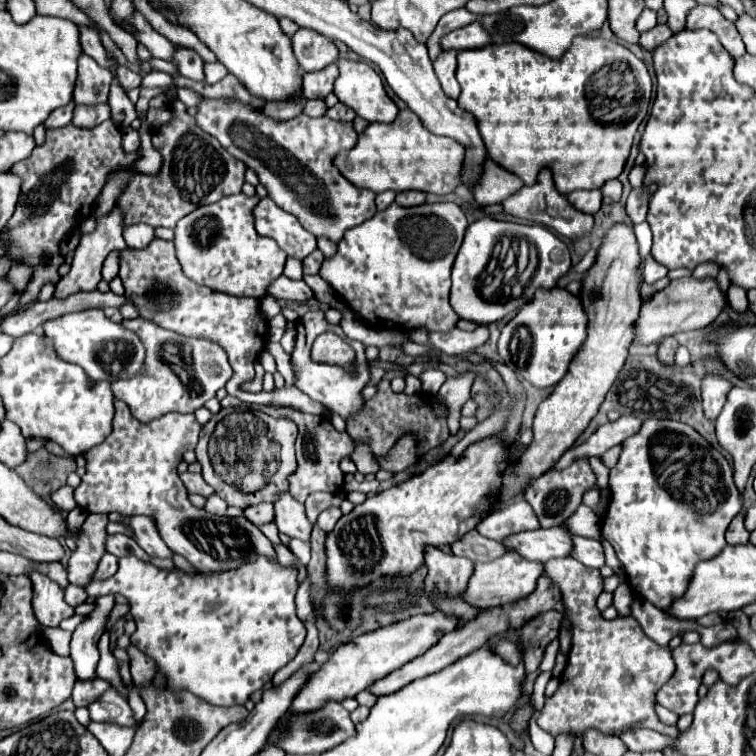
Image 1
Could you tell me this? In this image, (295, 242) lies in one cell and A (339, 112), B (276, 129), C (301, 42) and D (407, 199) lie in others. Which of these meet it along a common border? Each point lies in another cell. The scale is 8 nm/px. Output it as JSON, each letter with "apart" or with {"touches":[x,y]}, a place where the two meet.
{"A":"apart","B":{"touches":[293,215]},"C":"apart","D":"apart"}

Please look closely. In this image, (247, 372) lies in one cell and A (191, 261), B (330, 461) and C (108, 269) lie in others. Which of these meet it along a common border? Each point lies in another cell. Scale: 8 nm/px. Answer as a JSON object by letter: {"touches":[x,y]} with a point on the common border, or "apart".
{"A":{"touches":[206,285]},"B":{"touches":[293,409]},"C":{"touches":[118,263]}}

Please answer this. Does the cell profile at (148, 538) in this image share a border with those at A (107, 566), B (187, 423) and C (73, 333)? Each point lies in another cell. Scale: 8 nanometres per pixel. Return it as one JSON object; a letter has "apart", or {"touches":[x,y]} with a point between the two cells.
{"A":"apart","B":{"touches":[153,521]},"C":"apart"}

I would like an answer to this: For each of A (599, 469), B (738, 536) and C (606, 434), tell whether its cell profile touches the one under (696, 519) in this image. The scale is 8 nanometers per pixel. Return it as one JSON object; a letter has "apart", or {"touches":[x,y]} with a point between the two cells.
{"A":{"touches":[608,477]},"B":{"touches":[729,524]},"C":{"touches":[633,434]}}

